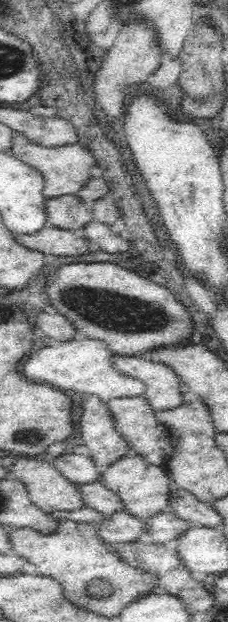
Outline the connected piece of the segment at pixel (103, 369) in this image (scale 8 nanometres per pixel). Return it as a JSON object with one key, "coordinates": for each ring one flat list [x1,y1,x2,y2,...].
{"coordinates":[[81,336,58,347,46,346,33,355,27,363,27,375,31,375,35,383,51,383,58,390,73,390,83,396,97,396,106,402,119,397,144,395,148,391,147,383,119,370,114,361,116,355,109,343]]}

